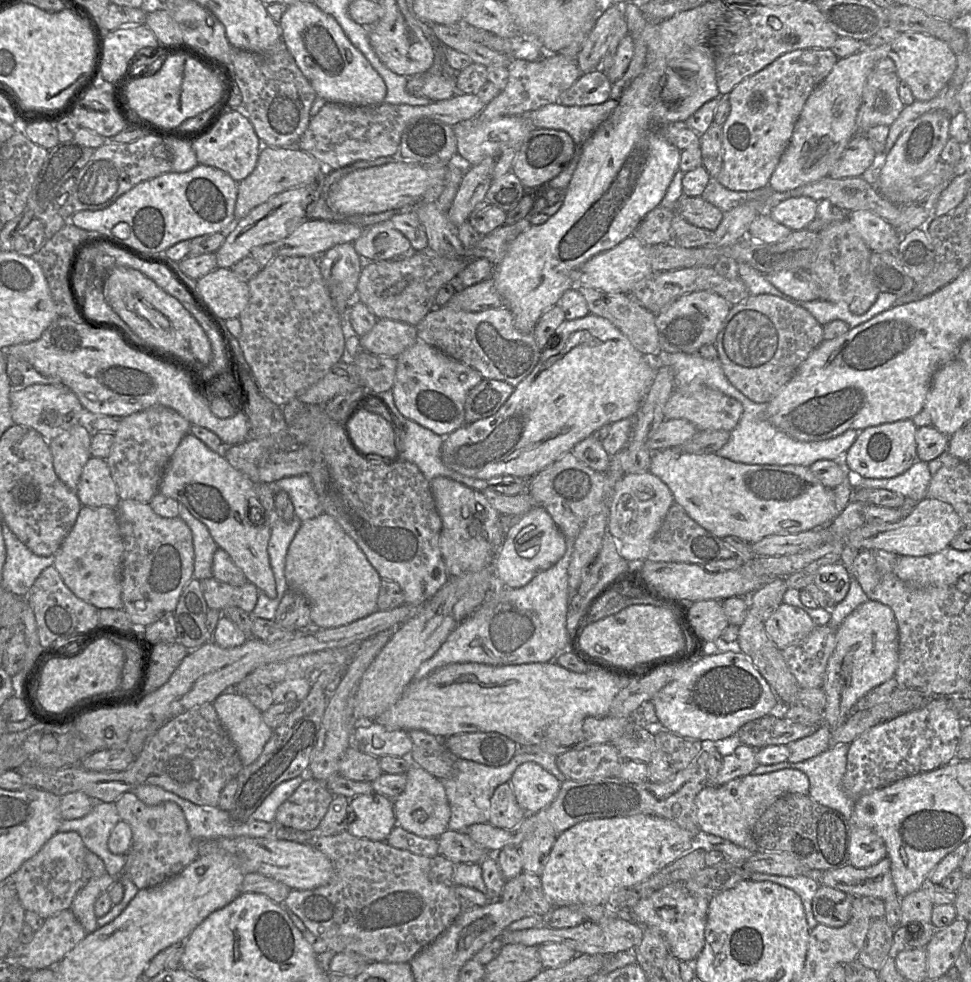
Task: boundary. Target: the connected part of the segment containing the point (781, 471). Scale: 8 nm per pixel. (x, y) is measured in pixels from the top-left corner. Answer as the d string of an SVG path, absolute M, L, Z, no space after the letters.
M667 448L653 452L649 472L657 476L668 486L673 495L674 502L680 505L692 520L721 539L726 536L736 536L749 544L754 544L767 536L798 534L812 529L826 527L839 515L835 507L832 489L825 487L813 476L809 468L805 466L745 464L724 458L716 453L695 454L684 452L680 448Z

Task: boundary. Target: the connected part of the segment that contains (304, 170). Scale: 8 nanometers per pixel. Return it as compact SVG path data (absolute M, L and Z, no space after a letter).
M266 147L262 149L253 171L238 183L234 210L235 220L243 219L252 209L275 194L301 184L309 184L321 175L325 169L318 159L297 147Z

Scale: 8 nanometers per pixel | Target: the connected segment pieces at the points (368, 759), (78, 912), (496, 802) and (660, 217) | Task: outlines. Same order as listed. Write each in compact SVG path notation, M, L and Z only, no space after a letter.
M349 747L342 756L338 775L353 781L372 782L383 774L379 758Z
M106 873L101 877L92 877L85 887L75 896L70 911L82 924L87 934L95 932L97 917L95 915L95 903L97 898L107 892L117 880Z
M509 782L499 785L490 799L489 823L499 828L518 825L527 812L519 805Z
M658 206L648 212L642 219L632 236L647 246L672 244L671 223L675 210Z

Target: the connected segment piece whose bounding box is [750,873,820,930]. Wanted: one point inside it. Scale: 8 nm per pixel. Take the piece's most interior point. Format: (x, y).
(806, 886)

